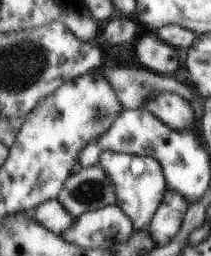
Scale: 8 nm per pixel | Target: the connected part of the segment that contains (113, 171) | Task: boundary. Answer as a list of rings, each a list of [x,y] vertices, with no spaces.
[[[103,151],[99,155],[98,165],[113,186],[114,204],[129,218],[133,230],[145,230],[165,198],[167,186],[160,164],[151,157]]]

